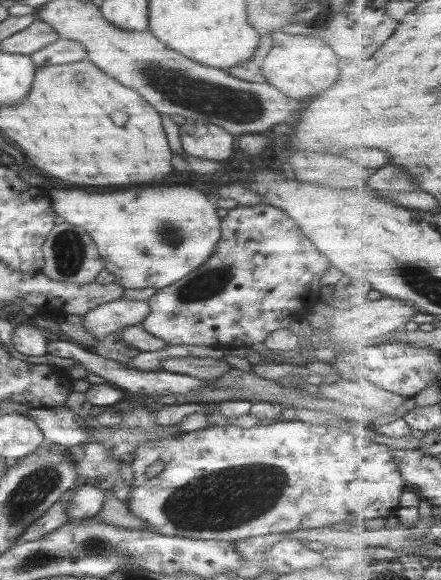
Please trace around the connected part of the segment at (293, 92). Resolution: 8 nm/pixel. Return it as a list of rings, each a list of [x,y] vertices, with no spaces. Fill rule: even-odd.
[[[271,31],[272,45],[271,49],[265,54],[265,57],[258,61],[261,74],[264,76],[265,82],[280,90],[285,96],[289,98],[295,98],[295,100],[301,100],[301,98],[313,98],[313,96],[319,96],[323,90],[331,88],[333,82],[337,80],[337,64],[343,64],[343,62],[337,62],[335,54],[319,40],[315,38],[307,38],[307,36],[287,36],[283,32]]]

